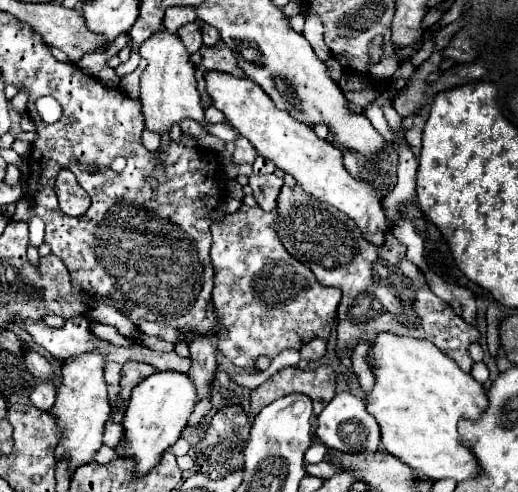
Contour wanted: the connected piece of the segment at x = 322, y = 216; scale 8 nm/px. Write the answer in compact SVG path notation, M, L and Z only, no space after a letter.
M298 183L294 187L284 185L280 189L276 203L278 203L276 205L278 217L274 223L274 231L278 231L280 241L284 243L288 253L292 257L296 257L300 263L304 263L322 285L342 289L342 301L338 305L338 327L336 327L336 333L338 333L336 353L338 355L346 353L346 345L356 345L360 339L368 339L372 343L378 333L390 331L394 335L408 335L408 337L416 337L416 339L438 341L434 345L440 351L444 351L448 357L452 357L460 365L460 369L470 373L474 361L468 355L468 345L480 339L478 329L468 325L460 315L454 313L450 303L442 301L440 297L436 297L430 291L430 287L424 279L424 273L406 259L406 247L394 235L388 233L386 243L380 247L368 243L350 217L346 217L332 205L314 199Z

